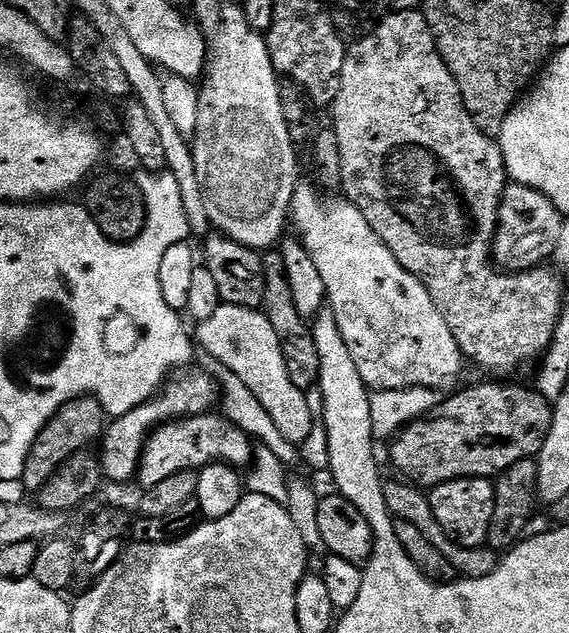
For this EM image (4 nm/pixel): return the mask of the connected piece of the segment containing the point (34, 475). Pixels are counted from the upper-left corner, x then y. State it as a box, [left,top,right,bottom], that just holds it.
[22,395,105,493]

